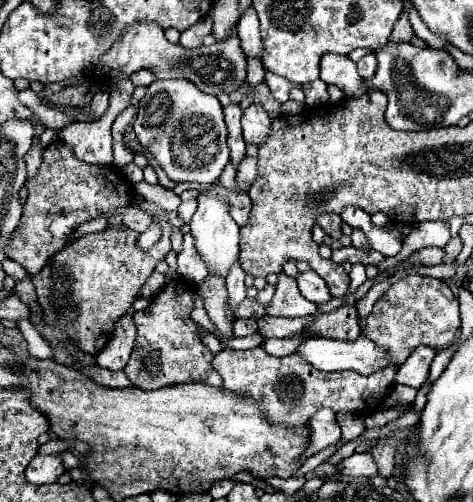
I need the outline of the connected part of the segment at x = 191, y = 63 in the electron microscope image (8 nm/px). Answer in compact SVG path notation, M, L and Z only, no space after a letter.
M137 22L129 24L125 32L121 32L119 40L109 48L101 58L101 68L105 70L105 76L109 82L119 82L129 78L137 70L151 70L157 78L185 78L191 80L201 92L205 94L231 94L239 82L245 80L245 52L241 52L239 38L231 34L231 38L223 42L215 42L213 46L199 46L193 50L183 48L181 44L171 44L163 28L153 22Z

